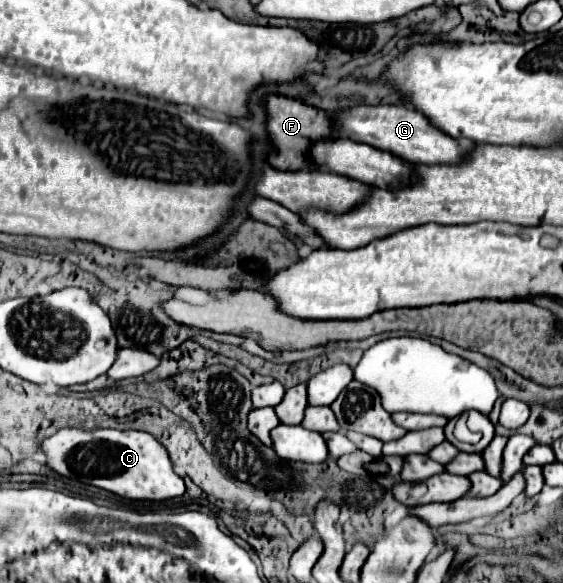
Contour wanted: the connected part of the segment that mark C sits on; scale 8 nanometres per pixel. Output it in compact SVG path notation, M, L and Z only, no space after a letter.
M63 428L43 440L47 464L61 476L77 478L129 500L169 500L185 492L183 478L175 474L171 458L159 440L139 430L71 430Z

